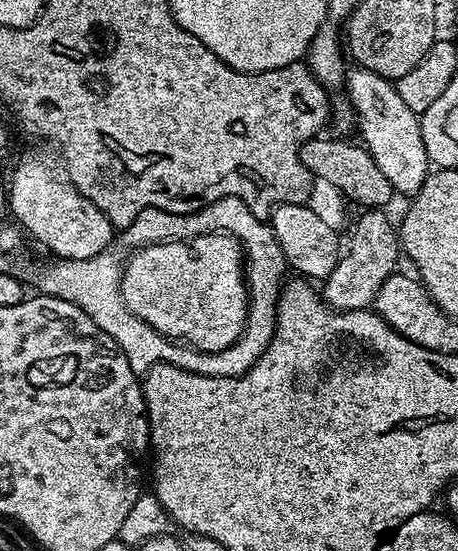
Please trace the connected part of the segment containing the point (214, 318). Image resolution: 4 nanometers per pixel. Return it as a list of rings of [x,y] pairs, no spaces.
[[[209,232],[203,236],[194,236],[191,240],[170,240],[167,244],[148,244],[144,248],[137,249],[134,256],[125,261],[122,269],[122,297],[132,314],[140,318],[148,326],[152,326],[161,336],[169,336],[172,340],[185,342],[191,348],[197,348],[199,352],[219,352],[236,342],[246,325],[248,311],[248,285],[244,279],[244,253],[238,239],[229,236],[226,232]]]

